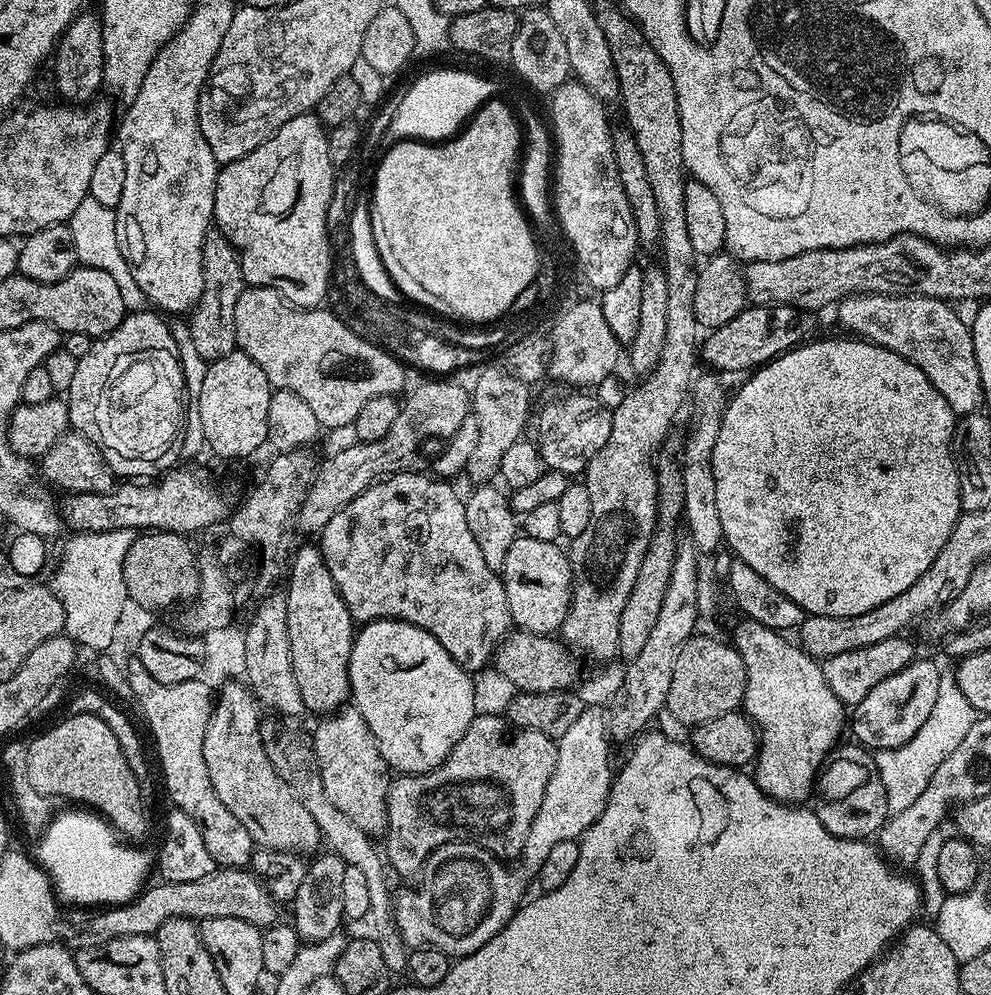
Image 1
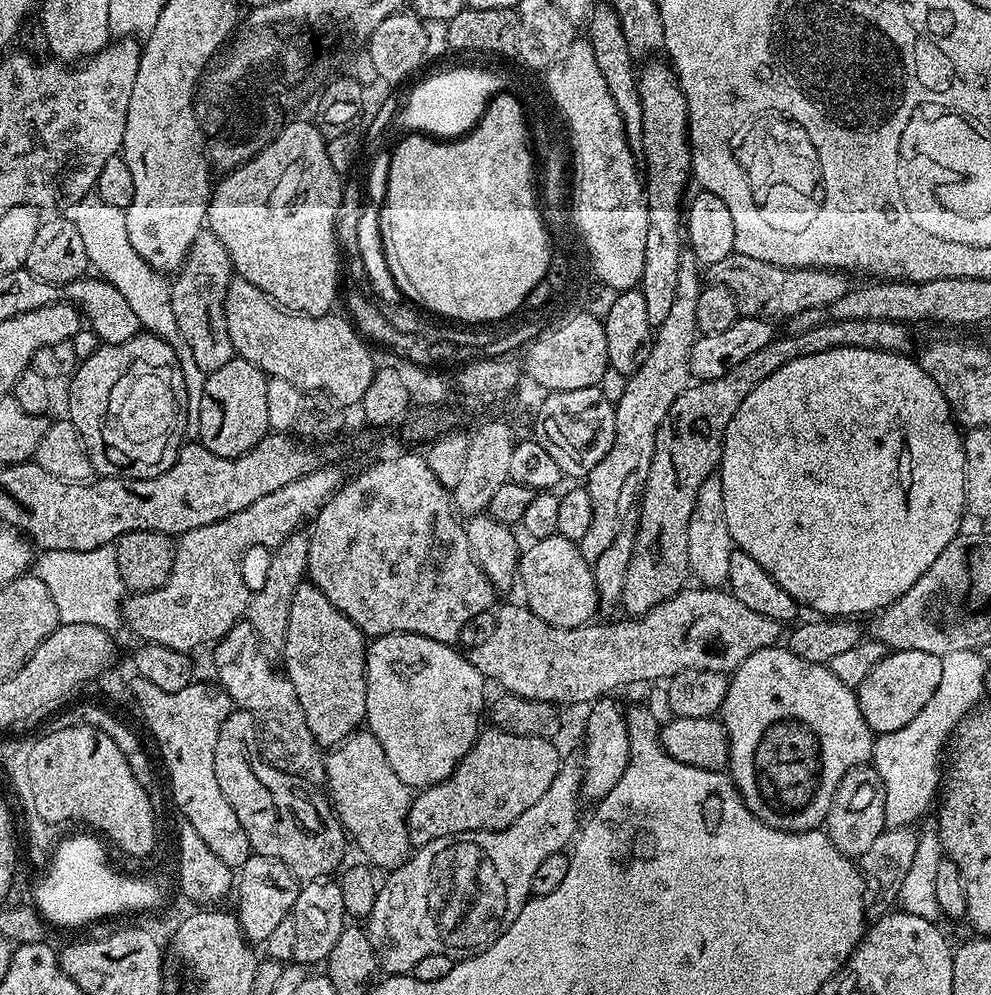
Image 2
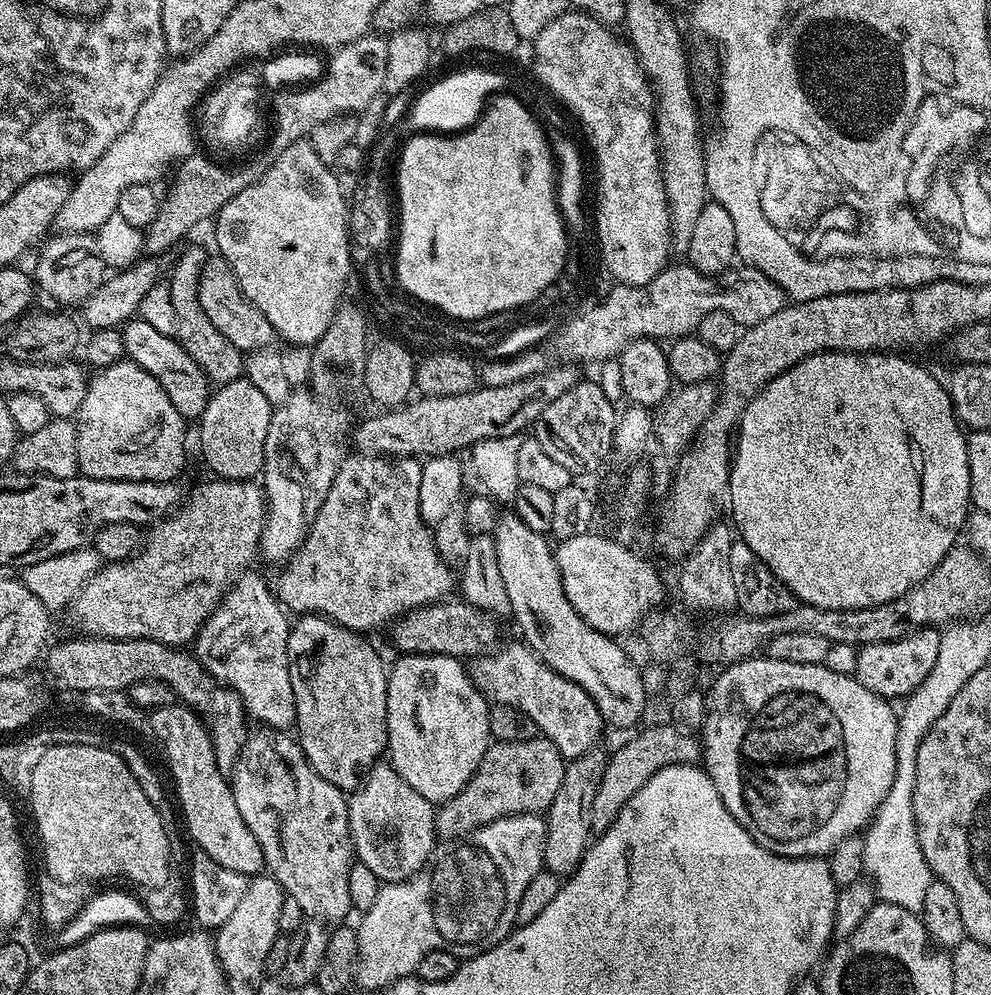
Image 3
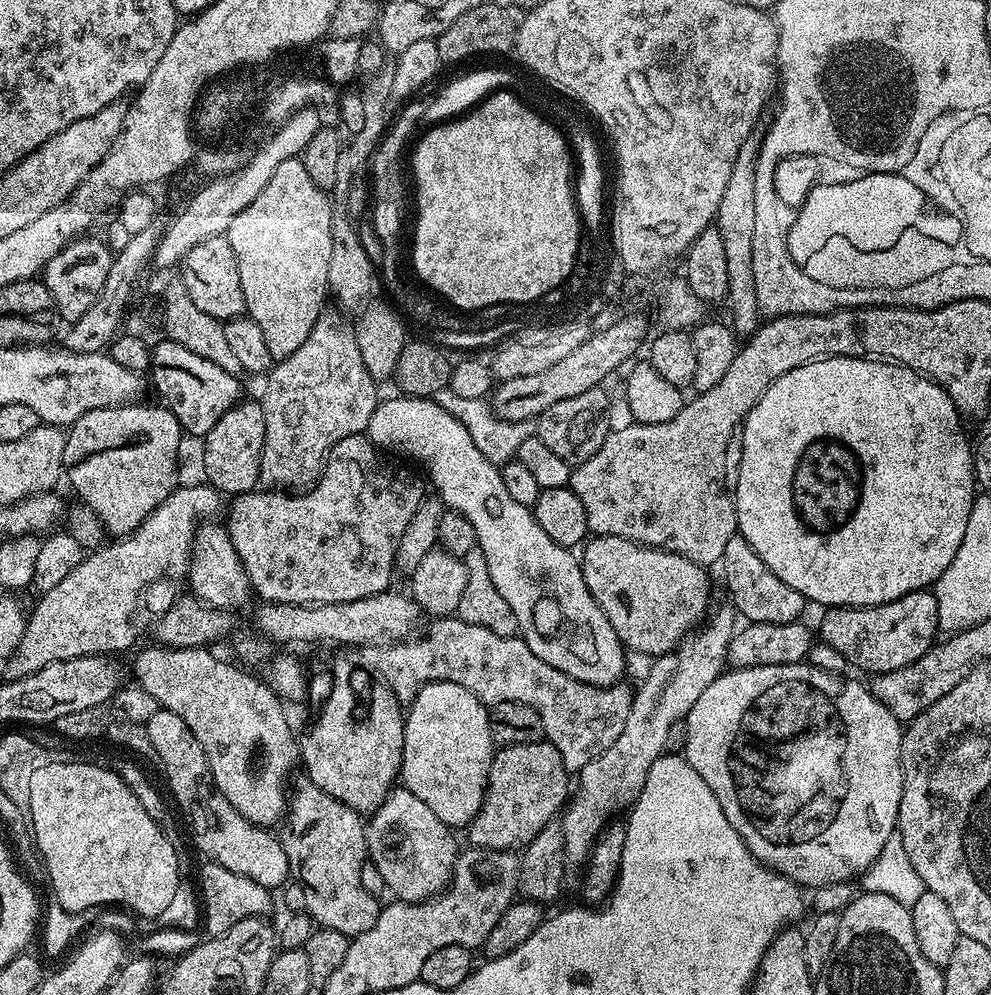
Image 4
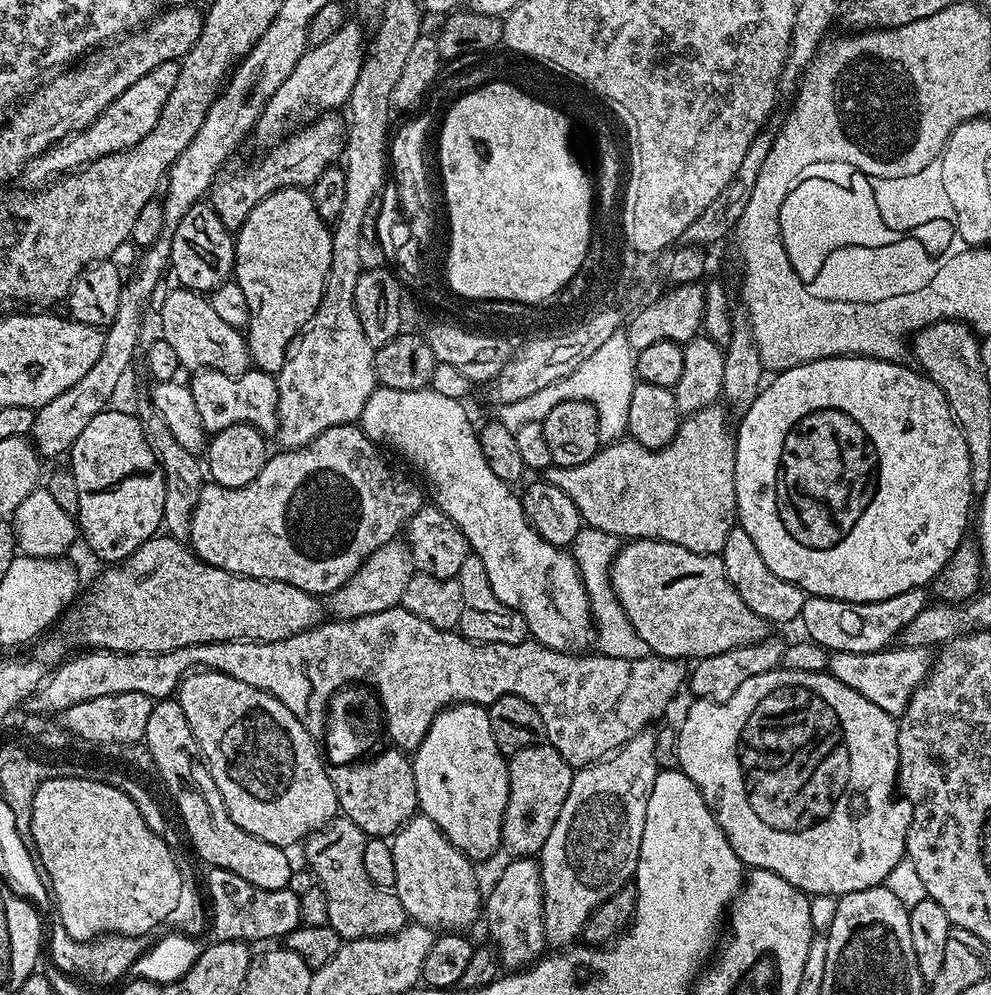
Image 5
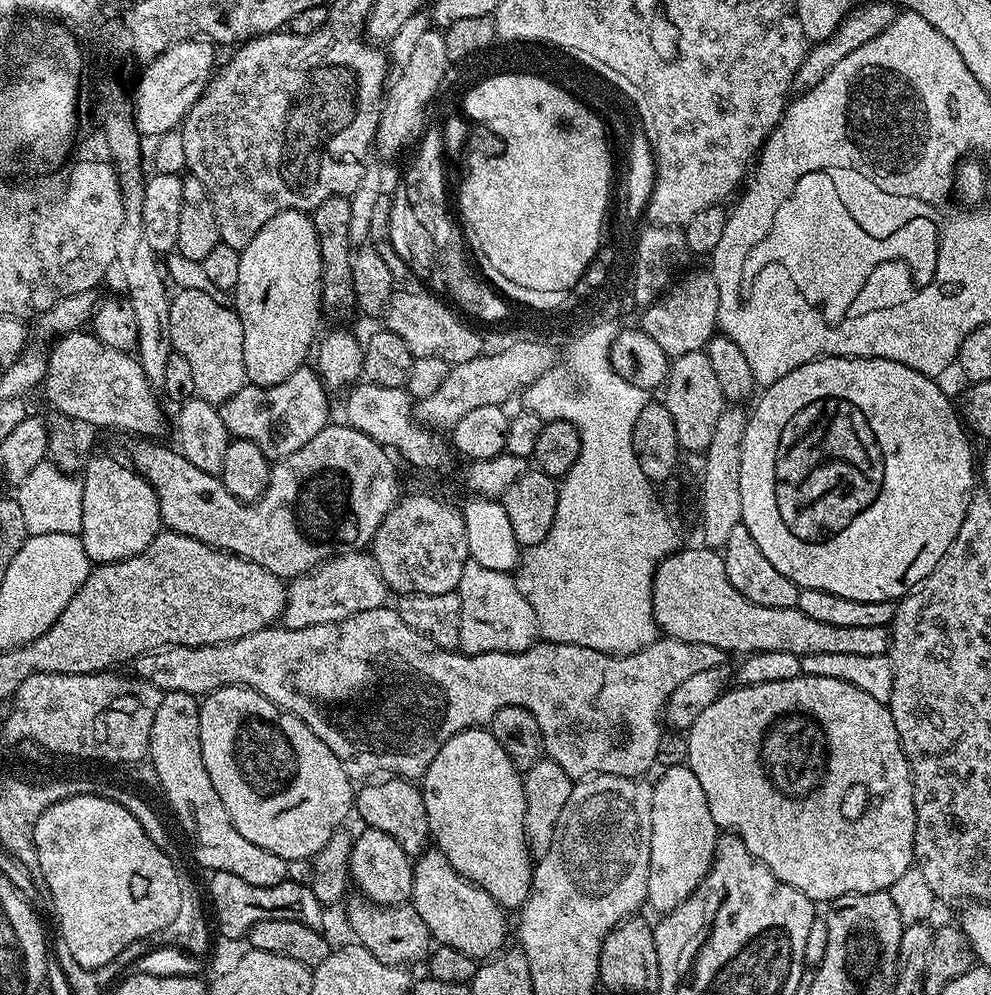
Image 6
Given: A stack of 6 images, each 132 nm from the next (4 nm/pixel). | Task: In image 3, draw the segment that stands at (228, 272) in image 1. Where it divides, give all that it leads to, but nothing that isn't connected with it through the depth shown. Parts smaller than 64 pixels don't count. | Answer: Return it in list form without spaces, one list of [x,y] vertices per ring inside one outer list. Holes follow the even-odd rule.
[[[188,248],[176,260],[172,268],[172,277],[166,280],[170,292],[171,305],[174,306],[174,333],[181,346],[198,362],[205,376],[213,385],[219,386],[226,382],[234,382],[244,375],[245,353],[235,348],[218,330],[214,330],[210,318],[206,318],[206,310],[202,310],[202,302],[198,302],[198,278],[202,274],[202,266],[210,259],[209,253],[200,248]]]

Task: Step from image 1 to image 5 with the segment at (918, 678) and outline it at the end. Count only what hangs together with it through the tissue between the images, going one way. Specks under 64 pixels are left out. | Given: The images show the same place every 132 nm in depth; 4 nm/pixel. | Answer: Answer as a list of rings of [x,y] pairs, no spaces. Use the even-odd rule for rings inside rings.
[[[924,588],[906,590],[894,598],[882,598],[874,602],[850,602],[825,596],[808,596],[802,606],[799,623],[804,624],[803,635],[818,646],[833,652],[853,652],[854,654],[870,654],[881,652],[893,643],[892,640],[901,635],[918,614],[928,607],[930,597]]]

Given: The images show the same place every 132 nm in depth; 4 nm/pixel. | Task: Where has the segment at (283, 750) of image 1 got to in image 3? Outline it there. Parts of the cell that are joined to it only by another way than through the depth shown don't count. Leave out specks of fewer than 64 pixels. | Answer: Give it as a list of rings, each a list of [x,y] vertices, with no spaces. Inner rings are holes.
[[[245,570],[232,582],[231,588],[224,593],[220,605],[210,613],[196,635],[194,655],[200,667],[208,672],[213,681],[230,688],[240,696],[245,711],[261,725],[269,728],[288,730],[296,718],[294,706],[294,686],[290,686],[290,666],[288,665],[288,629],[290,616],[276,599],[273,589],[253,570]]]

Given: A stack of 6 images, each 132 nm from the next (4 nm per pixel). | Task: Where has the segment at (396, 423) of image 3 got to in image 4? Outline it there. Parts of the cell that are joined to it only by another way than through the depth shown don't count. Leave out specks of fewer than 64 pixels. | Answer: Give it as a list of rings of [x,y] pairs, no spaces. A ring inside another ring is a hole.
[[[626,316],[597,332],[595,329],[588,335],[586,342],[582,342],[582,346],[576,347],[571,354],[566,354],[566,358],[562,358],[555,366],[549,366],[539,374],[510,378],[497,383],[490,396],[492,411],[501,420],[509,420],[510,423],[539,418],[543,412],[550,410],[550,406],[554,406],[554,402],[562,402],[562,398],[575,398],[586,390],[601,387],[605,383],[603,380],[608,375],[611,377],[615,374],[626,358],[639,353],[645,347],[649,339],[647,336],[648,324],[640,316]]]

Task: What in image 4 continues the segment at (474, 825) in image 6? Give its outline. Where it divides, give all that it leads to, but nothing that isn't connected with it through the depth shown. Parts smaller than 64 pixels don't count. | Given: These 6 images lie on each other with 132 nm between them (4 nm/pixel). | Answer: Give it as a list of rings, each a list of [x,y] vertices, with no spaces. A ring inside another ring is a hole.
[[[434,682],[433,684],[423,684],[420,687],[418,694],[406,708],[404,718],[404,749],[402,750],[402,766],[400,767],[399,774],[399,779],[402,781],[403,787],[407,788],[410,794],[414,794],[414,798],[419,798],[422,802],[426,802],[426,806],[430,806],[430,810],[434,810],[434,814],[438,814],[438,818],[442,818],[442,822],[448,825],[449,828],[453,830],[463,829],[476,817],[478,810],[482,806],[484,790],[488,787],[488,771],[492,765],[493,755],[494,745],[490,738],[488,708],[484,703],[478,698],[474,698],[474,694],[470,694],[470,690],[466,690],[454,682]]]

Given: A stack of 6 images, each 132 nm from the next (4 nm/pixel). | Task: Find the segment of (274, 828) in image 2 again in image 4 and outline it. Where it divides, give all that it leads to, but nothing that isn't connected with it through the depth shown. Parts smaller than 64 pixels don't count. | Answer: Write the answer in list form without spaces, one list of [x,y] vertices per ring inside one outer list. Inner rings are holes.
[[[304,782],[297,792],[295,789],[291,793],[286,815],[279,828],[280,845],[286,850],[286,858],[290,861],[291,871],[293,873],[300,872],[298,883],[306,890],[307,913],[313,921],[319,927],[338,930],[350,938],[370,930],[370,926],[374,926],[374,922],[378,922],[382,904],[377,897],[370,894],[370,890],[366,890],[362,886],[360,881],[362,866],[368,860],[366,824],[361,813],[338,802],[338,798],[326,794],[317,784]]]

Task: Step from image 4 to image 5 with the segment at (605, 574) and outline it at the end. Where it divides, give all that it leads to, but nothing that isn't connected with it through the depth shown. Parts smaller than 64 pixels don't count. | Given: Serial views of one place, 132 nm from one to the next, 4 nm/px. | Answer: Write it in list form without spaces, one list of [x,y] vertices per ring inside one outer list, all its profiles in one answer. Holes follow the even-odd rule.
[[[632,540],[631,542],[625,543],[620,551],[616,553],[616,557],[613,558],[612,567],[610,569],[610,579],[612,582],[612,592],[618,598],[622,610],[630,622],[630,626],[634,626],[638,638],[642,638],[642,642],[646,642],[646,646],[651,655],[664,656],[667,660],[695,662],[707,656],[722,654],[722,650],[734,650],[734,646],[761,644],[761,642],[768,639],[770,635],[770,625],[768,621],[760,618],[758,614],[754,614],[754,610],[750,610],[750,606],[746,606],[746,602],[742,602],[742,598],[738,598],[738,590],[734,590],[734,586],[730,586],[730,578],[726,578],[726,566],[721,562],[719,555],[707,556],[706,554],[698,554],[694,550],[686,550],[686,546],[678,546],[674,542]]]

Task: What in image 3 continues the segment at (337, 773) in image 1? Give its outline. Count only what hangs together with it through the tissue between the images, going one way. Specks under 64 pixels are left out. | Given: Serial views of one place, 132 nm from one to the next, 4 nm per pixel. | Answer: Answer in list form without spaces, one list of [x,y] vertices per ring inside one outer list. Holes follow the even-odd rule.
[[[388,762],[373,764],[360,787],[351,793],[348,821],[355,859],[370,866],[382,882],[409,880],[426,867],[438,847],[436,808],[414,786],[406,786]]]

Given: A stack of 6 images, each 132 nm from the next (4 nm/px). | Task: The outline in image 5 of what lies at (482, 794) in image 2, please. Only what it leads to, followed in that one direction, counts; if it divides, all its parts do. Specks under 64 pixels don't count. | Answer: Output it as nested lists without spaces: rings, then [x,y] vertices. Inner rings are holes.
[[[547,742],[518,750],[507,757],[507,762],[508,797],[506,814],[502,818],[500,848],[508,851],[507,855],[512,858],[532,858],[540,853],[546,838],[550,838],[554,822],[558,822],[562,802],[566,802],[566,794],[570,794],[574,769]]]

